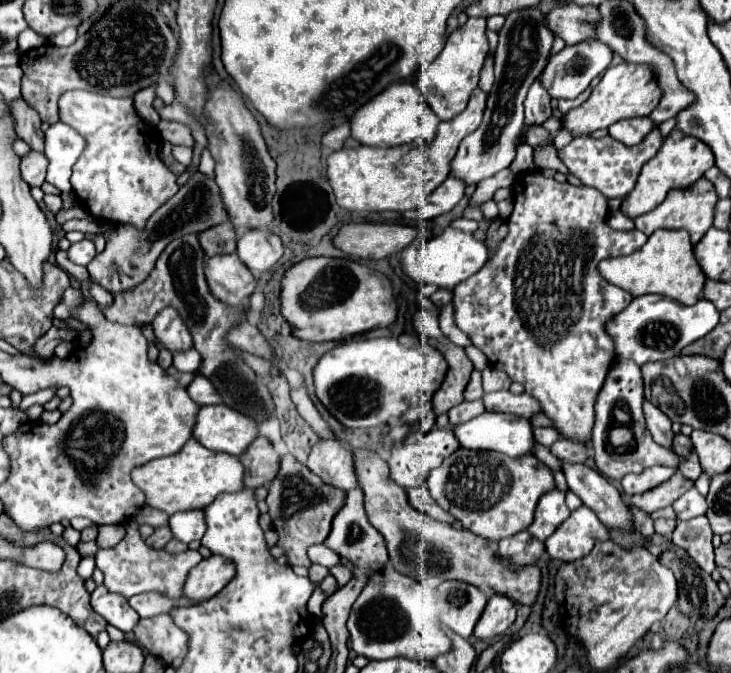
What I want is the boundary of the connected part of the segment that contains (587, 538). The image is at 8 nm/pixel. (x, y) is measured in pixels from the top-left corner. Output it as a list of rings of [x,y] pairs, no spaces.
[[[580,506],[556,528],[544,546],[552,560],[572,562],[586,556],[598,540],[608,540],[608,530],[590,508]]]

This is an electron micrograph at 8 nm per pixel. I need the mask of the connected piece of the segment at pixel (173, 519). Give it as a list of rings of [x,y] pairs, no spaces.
[[[190,510],[190,512],[178,512],[170,516],[170,530],[176,540],[190,544],[192,540],[200,540],[206,532],[204,524],[204,512],[202,510]]]

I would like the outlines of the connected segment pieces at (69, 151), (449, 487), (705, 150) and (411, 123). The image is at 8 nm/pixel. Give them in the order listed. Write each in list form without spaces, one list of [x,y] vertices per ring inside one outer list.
[[[56,122],[52,124],[48,130],[46,130],[46,158],[48,158],[48,176],[46,180],[50,184],[54,184],[58,190],[62,192],[72,192],[70,190],[70,172],[72,172],[72,166],[76,164],[78,156],[82,154],[84,150],[84,138],[72,130],[68,124],[64,122]]]
[[[460,448],[432,470],[428,488],[434,500],[466,530],[484,540],[502,540],[526,530],[534,520],[538,500],[556,488],[552,470],[536,456],[508,458],[496,452]]]
[[[674,130],[664,140],[658,154],[648,164],[644,164],[644,168],[642,168],[638,180],[636,180],[636,188],[622,200],[620,210],[628,218],[638,218],[640,214],[646,214],[646,212],[654,210],[666,198],[666,194],[670,190],[674,190],[674,188],[688,190],[712,166],[714,166],[714,154],[712,154],[710,146],[706,146],[702,140],[698,140],[694,136],[684,136],[682,132]]]
[[[398,82],[380,92],[372,102],[364,104],[352,118],[352,138],[360,144],[374,148],[394,148],[402,144],[412,144],[422,138],[424,142],[432,142],[436,138],[440,118],[432,112],[432,108],[424,102],[420,90],[410,82]]]

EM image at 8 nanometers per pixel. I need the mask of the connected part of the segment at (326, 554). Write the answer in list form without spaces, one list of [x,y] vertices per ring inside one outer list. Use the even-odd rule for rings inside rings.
[[[316,544],[316,546],[310,546],[308,548],[308,556],[312,560],[312,564],[320,564],[320,566],[326,566],[326,568],[332,568],[336,564],[340,564],[340,556],[330,550],[326,544]]]

